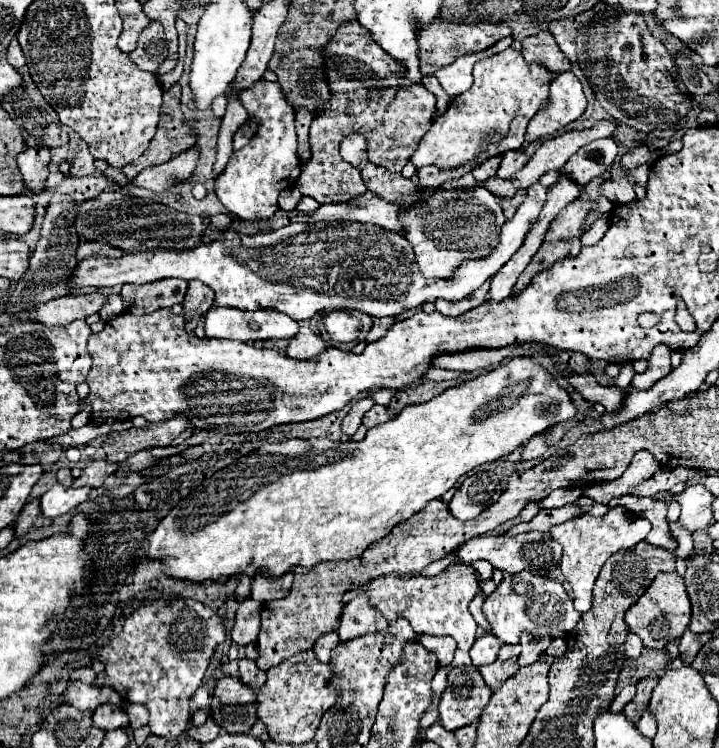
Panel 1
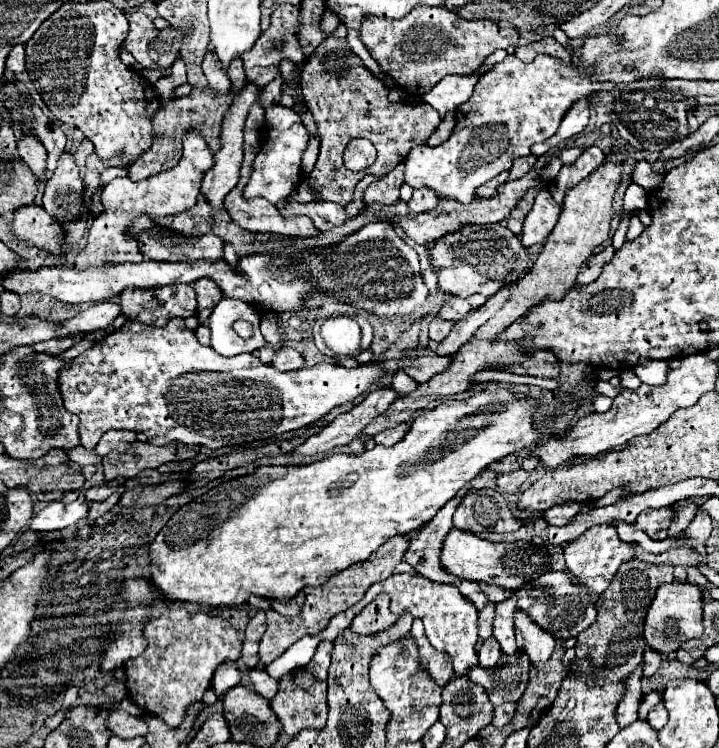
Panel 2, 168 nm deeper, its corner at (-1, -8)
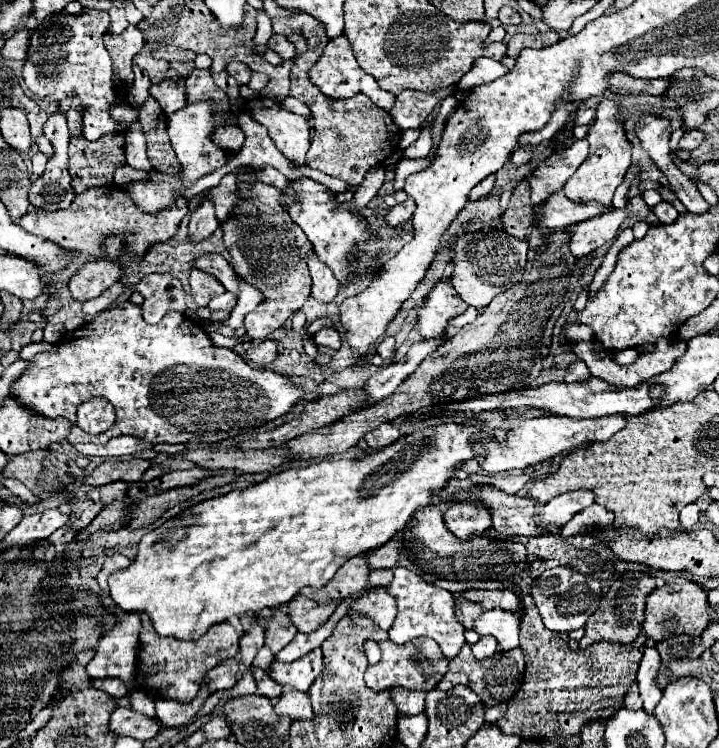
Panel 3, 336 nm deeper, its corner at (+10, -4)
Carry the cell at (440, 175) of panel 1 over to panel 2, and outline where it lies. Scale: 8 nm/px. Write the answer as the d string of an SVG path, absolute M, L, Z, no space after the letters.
M417 188L413 190L413 198L409 200L409 214L421 214L433 210L439 202L439 196L431 188Z

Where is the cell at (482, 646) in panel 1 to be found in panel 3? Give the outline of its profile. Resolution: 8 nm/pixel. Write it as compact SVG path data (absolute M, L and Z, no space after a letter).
M482 636L482 638L472 646L472 652L474 652L474 658L476 658L476 660L490 658L496 650L498 650L498 642L496 642L494 636Z

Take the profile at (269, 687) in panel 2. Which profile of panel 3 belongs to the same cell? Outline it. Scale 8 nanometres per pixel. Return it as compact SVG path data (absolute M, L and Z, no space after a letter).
M254 668L254 678L258 684L258 694L266 696L266 698L278 698L282 694L282 686L272 682L272 678L268 678L268 672L262 668Z

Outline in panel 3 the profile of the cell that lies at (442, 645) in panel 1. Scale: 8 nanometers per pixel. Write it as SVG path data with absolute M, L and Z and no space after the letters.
M414 638L408 644L394 644L392 640L384 640L380 642L380 650L382 650L382 660L374 666L368 666L364 680L366 684L376 690L376 692L384 692L384 690L392 690L392 688L408 688L408 690L432 690L436 688L436 684L446 676L448 672L448 660L444 658L440 646L432 640L432 638Z

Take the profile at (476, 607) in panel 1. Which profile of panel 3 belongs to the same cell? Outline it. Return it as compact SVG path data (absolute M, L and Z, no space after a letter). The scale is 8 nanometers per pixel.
M392 538L392 542L386 542L384 546L380 546L380 550L372 550L370 552L368 568L370 570L376 570L376 568L396 568L400 550L402 550L402 540Z

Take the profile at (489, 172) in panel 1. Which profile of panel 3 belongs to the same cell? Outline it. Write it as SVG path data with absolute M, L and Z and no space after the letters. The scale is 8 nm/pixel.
M492 174L492 176L484 178L484 182L476 184L476 188L474 188L474 190L472 190L472 194L470 194L470 200L480 200L482 196L486 196L486 194L492 190L492 186L494 186L494 180L496 180L496 176Z

